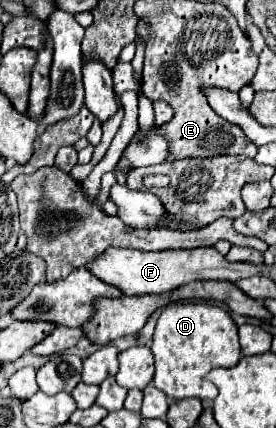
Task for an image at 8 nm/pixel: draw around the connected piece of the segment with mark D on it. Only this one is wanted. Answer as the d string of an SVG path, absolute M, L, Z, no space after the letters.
M173 302L163 308L157 320L151 352L155 354L155 388L163 390L171 400L215 400L217 388L207 380L207 374L219 366L231 368L241 358L238 326L231 314L219 306L207 302Z

